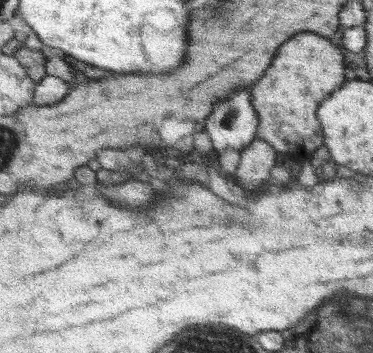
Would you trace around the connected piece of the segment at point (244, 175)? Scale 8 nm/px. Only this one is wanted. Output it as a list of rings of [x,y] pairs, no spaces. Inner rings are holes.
[[[255,139],[241,151],[239,164],[232,176],[246,189],[246,195],[252,194],[254,189],[261,189],[262,183],[270,176],[277,154],[272,145],[261,139]]]

